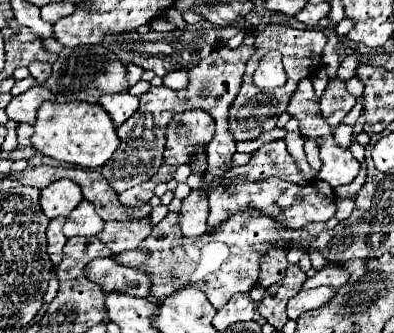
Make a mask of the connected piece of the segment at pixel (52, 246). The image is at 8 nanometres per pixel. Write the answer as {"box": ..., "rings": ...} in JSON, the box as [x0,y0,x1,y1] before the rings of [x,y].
{"box":[47,217,67,265],"rings":[[[55,217],[55,219],[51,219],[51,223],[47,227],[47,253],[53,261],[53,265],[61,263],[61,251],[67,241],[67,237],[61,231],[63,223],[65,223],[65,217]]]}

